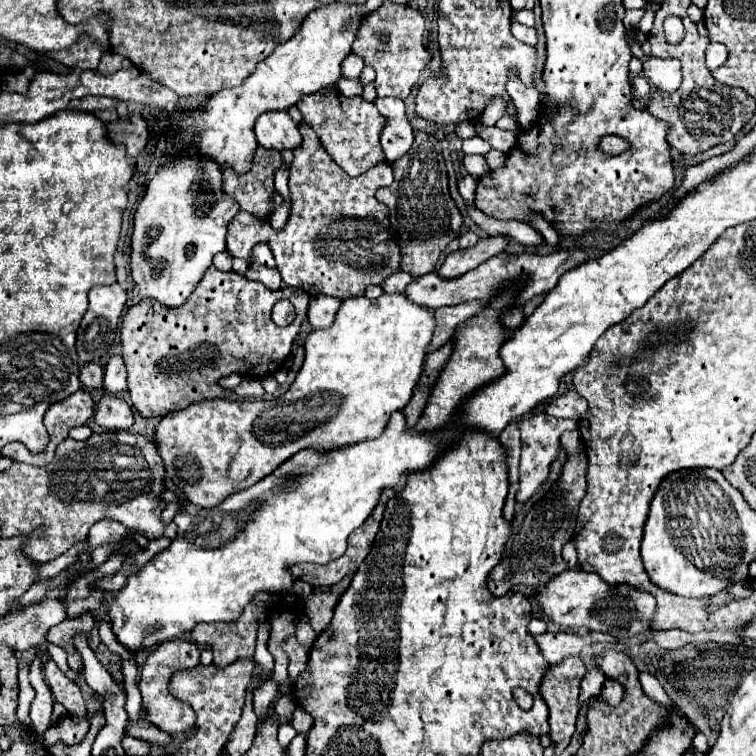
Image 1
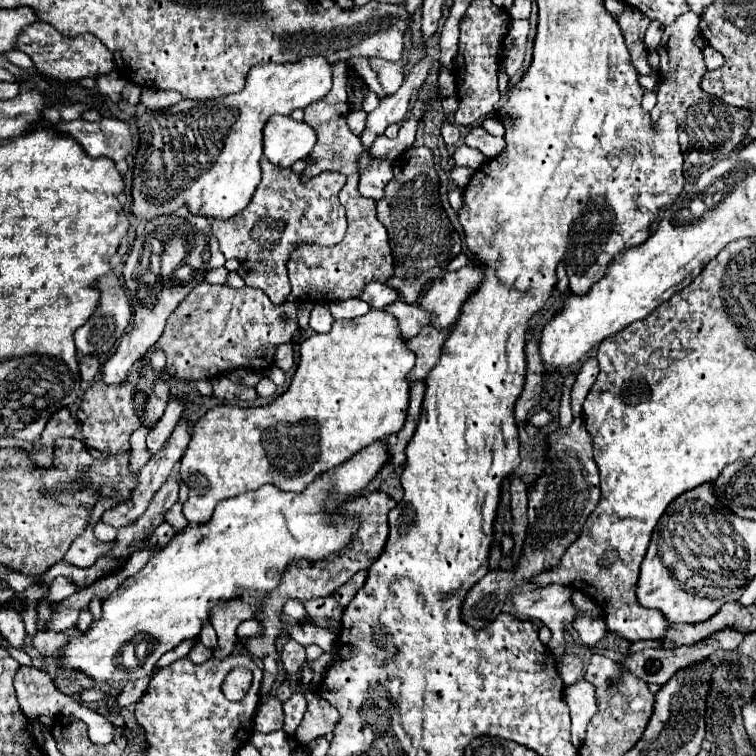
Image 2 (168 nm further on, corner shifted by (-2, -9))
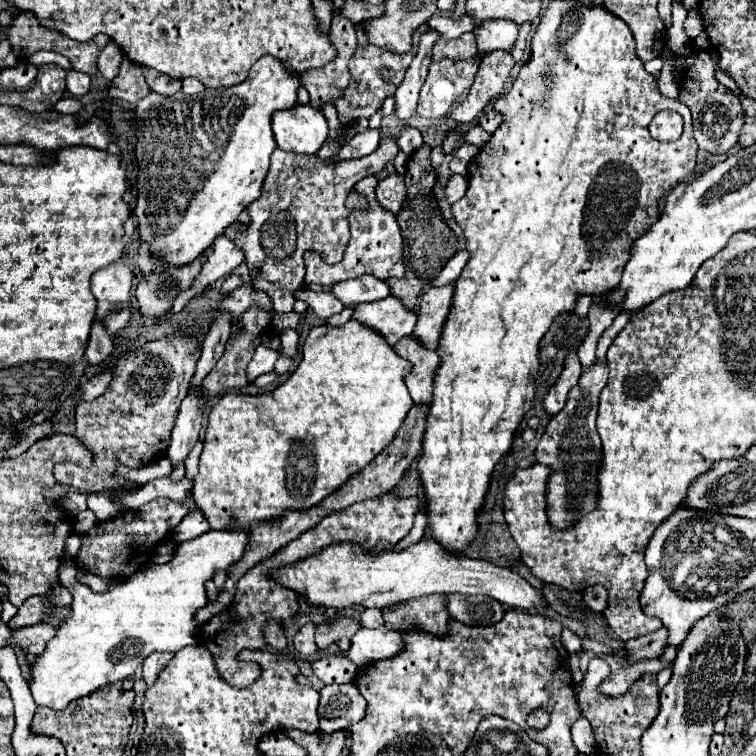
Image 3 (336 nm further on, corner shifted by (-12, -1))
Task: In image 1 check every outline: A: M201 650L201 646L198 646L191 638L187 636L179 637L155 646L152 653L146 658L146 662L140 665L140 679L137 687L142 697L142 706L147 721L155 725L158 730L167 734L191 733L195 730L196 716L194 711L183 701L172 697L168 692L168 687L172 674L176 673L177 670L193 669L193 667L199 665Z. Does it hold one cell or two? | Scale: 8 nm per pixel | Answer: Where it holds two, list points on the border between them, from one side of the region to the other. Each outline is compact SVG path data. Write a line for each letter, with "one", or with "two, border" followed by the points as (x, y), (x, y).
A: one

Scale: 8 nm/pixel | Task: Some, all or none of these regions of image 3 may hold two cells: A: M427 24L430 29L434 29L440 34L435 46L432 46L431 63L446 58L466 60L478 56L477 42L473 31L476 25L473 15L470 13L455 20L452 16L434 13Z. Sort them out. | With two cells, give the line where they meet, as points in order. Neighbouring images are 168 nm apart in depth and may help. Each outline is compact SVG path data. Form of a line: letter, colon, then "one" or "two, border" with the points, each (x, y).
A: two, border (472, 31), (469, 30), (451, 38), (440, 35)

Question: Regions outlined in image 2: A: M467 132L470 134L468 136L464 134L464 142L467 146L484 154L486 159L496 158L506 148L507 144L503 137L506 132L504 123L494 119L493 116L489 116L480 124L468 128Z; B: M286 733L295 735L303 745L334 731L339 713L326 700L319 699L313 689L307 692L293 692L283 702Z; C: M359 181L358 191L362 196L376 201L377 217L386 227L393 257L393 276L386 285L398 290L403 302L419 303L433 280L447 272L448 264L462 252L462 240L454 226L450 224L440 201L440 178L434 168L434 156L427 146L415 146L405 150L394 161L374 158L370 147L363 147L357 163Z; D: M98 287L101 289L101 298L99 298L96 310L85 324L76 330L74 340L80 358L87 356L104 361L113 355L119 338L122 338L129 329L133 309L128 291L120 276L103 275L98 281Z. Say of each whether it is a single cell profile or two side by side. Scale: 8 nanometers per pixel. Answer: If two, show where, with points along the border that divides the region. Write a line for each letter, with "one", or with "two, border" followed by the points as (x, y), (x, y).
A: two, border (480, 123), (493, 135), (502, 137)
B: two, border (304, 692), (303, 696), (306, 707), (302, 719), (294, 732), (295, 734)
C: two, border (393, 161), (391, 164), (392, 177), (385, 185), (383, 194), (376, 201)
D: one

